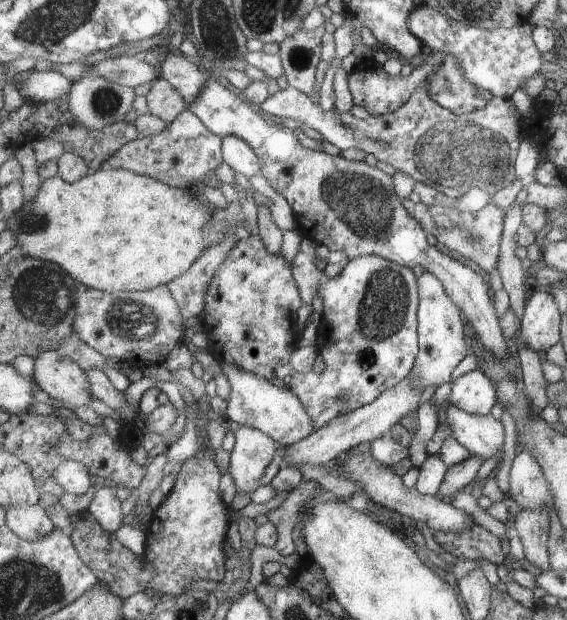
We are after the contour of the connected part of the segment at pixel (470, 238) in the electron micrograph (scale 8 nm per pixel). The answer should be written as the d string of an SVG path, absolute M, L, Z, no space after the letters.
M412 200L403 201L409 214L421 223L426 233L433 235L448 250L456 251L462 257L476 263L486 274L492 274L499 267L501 245L505 232L505 219L508 210L489 202L478 212L462 212L457 207L446 205L429 206L423 203L414 204Z

